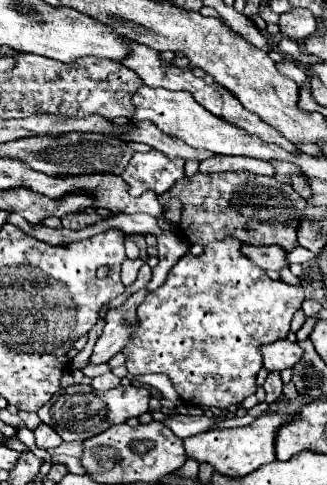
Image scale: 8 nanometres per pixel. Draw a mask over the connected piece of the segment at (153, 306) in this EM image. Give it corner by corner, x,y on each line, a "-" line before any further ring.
226,237
204,247
200,257
184,255
168,273
166,281
136,309
138,327
132,331
122,353
126,355
126,369
132,375
164,373
182,401
200,407
228,409
240,405
248,395
256,393
256,375
262,369
260,345
286,339
290,321
304,301
302,285
292,287
284,281
272,281
266,271
258,269
240,253
240,241

